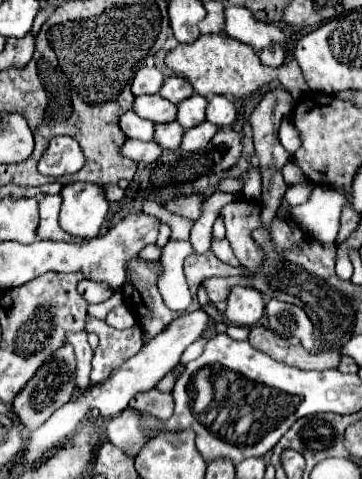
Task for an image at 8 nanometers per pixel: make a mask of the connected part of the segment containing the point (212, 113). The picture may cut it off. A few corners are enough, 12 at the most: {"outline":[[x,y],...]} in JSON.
{"outline":[[212,96],[206,120],[230,126],[236,106],[226,96]]}

